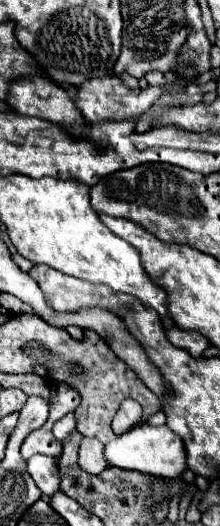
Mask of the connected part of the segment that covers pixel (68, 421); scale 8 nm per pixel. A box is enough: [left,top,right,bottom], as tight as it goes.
[55,411,77,443]

